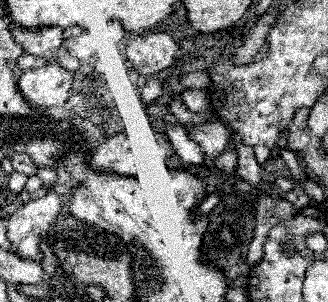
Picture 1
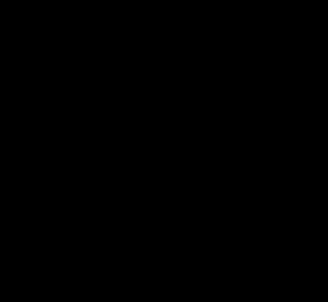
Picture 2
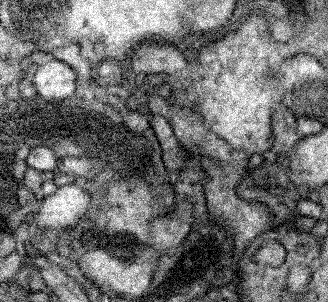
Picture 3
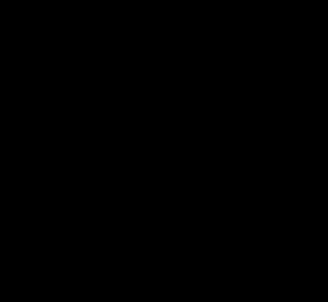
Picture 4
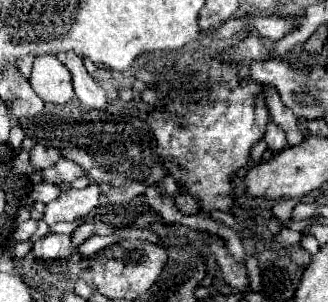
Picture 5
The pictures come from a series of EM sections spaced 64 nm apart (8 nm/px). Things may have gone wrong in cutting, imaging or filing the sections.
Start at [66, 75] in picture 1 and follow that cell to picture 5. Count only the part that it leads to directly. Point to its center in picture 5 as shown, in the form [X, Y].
[51, 79]

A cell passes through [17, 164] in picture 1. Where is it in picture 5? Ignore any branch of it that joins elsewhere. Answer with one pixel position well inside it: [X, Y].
[42, 157]

